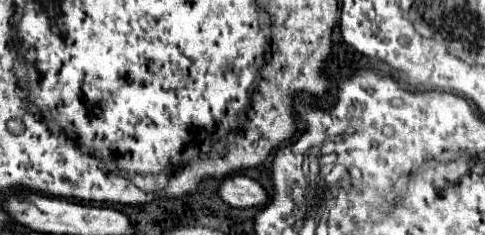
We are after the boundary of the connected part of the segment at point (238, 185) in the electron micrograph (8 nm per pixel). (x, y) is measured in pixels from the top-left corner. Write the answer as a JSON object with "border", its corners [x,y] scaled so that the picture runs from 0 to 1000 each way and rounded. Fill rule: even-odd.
{"border":[[[476,745],[476,753],[464,753],[456,779],[452,779],[452,804],[447,804],[447,830],[476,881],[493,881],[493,889],[505,889],[505,881],[538,881],[546,872],[551,855],[551,821],[546,804],[505,753],[505,745]]]}

